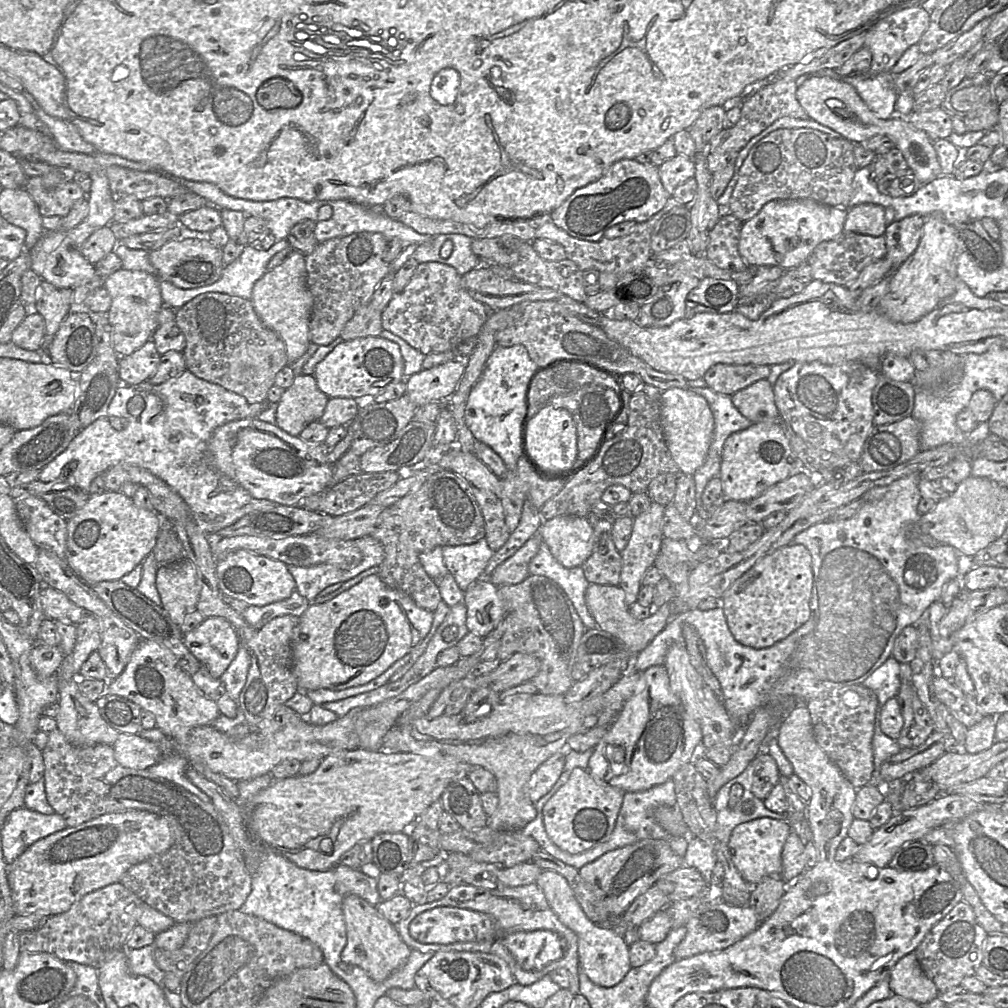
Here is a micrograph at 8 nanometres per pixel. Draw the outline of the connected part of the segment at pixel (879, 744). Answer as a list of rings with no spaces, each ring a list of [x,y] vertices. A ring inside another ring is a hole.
[[[912,473],[888,486],[875,487],[861,497],[863,505],[853,517],[839,521],[826,520],[812,525],[793,538],[791,544],[804,545],[811,554],[813,588],[809,620],[785,639],[768,648],[744,646],[732,635],[722,607],[707,611],[696,608],[675,614],[669,620],[666,627],[635,656],[636,670],[643,672],[651,666],[663,665],[669,647],[674,643],[684,643],[683,626],[692,625],[704,643],[707,665],[721,685],[722,703],[741,731],[749,723],[753,712],[769,703],[793,698],[800,704],[805,704],[830,689],[861,684],[873,690],[878,699],[879,710],[872,739],[876,776],[882,763],[901,751],[897,740],[885,735],[880,728],[880,709],[887,700],[897,697],[902,682],[902,664],[892,657],[894,641],[905,627],[917,623],[933,602],[940,599],[949,608],[964,589],[959,577],[961,553],[946,544],[928,547],[918,538],[924,535],[917,525],[921,518],[917,510],[921,499],[918,488],[920,479],[921,474]],[[920,576],[923,581],[934,576],[935,581],[920,586]]]

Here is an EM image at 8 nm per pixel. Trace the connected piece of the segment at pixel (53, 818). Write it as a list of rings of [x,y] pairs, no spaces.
[[[20,807],[6,818],[1,830],[1,845],[4,861],[11,865],[27,848],[51,834],[67,827],[64,818],[53,813],[41,814]]]

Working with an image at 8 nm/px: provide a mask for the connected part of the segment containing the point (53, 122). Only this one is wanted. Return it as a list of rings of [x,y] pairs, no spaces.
[[[26,89],[22,91],[22,94],[30,102],[39,119],[46,124],[59,149],[88,155],[95,153],[95,147],[82,138],[73,124],[48,115]]]

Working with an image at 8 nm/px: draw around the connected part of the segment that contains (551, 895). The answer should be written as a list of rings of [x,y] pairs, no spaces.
[[[542,870],[536,884],[560,922],[572,930],[578,939],[580,969],[596,985],[612,987],[618,984],[632,968],[629,960],[629,947],[622,933],[609,926],[600,926],[586,917],[567,880],[552,870]]]

